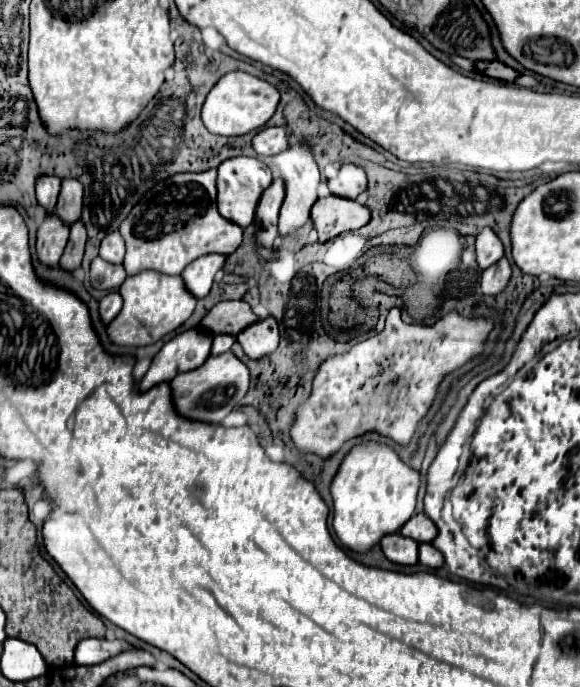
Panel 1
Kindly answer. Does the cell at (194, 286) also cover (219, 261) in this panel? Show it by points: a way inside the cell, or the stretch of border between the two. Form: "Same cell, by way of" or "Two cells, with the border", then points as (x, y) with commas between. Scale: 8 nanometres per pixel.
Same cell, by way of (206, 274)

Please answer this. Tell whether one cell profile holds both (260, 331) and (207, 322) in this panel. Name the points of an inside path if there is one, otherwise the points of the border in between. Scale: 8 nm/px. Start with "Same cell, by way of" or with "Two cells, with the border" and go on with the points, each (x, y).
Two cells, with the border (237, 336), (237, 334), (241, 333), (241, 330), (245, 330), (247, 326), (250, 326), (251, 324), (254, 324), (255, 322), (258, 322), (260, 320)

